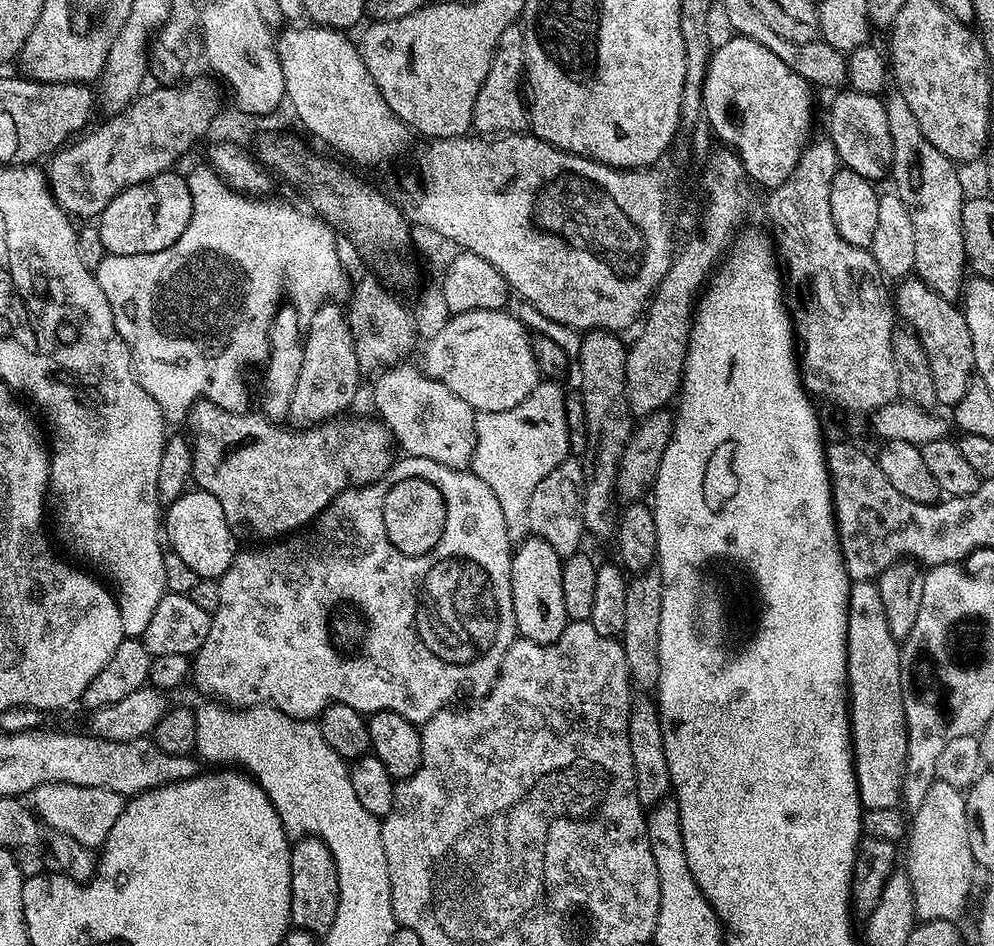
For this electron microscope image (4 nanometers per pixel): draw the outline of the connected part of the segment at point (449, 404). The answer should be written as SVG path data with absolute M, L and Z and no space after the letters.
M412 362L393 364L373 380L372 400L380 411L379 419L391 430L401 453L430 458L430 462L451 468L467 469L471 465L476 445L476 409L462 402L442 382L425 376Z

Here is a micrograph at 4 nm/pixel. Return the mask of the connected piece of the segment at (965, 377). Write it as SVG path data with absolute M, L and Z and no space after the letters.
M904 278L894 288L894 311L901 321L916 333L930 358L930 370L934 374L936 399L941 405L955 406L958 398L966 394L975 373L973 343L963 311L953 301L934 294L919 278Z

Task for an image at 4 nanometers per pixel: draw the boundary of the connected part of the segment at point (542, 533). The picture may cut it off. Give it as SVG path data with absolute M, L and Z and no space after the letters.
M569 458L542 482L538 482L538 487L534 494L530 494L530 506L528 507L528 530L529 533L538 538L542 538L554 546L554 550L560 557L572 556L575 552L581 551L580 539L586 536L584 526L584 466L579 459Z

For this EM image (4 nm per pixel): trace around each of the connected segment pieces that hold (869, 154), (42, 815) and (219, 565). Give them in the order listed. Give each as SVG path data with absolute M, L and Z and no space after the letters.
M840 90L832 100L832 109L828 112L827 139L832 141L836 157L843 167L862 174L862 178L873 182L889 175L892 166L892 143L890 126L886 123L884 101L879 95L870 92Z
M39 784L30 796L36 816L51 831L70 834L70 838L78 838L78 842L95 849L99 849L110 830L114 830L114 822L118 822L118 814L122 814L125 803L125 797L117 792L73 784Z
M189 490L179 496L173 504L167 505L166 515L162 520L166 529L166 540L170 543L171 551L178 554L205 580L214 580L226 574L230 562L236 557L238 551L237 537L230 530L226 522L226 514L222 510L222 502L214 498L214 494L199 490Z

